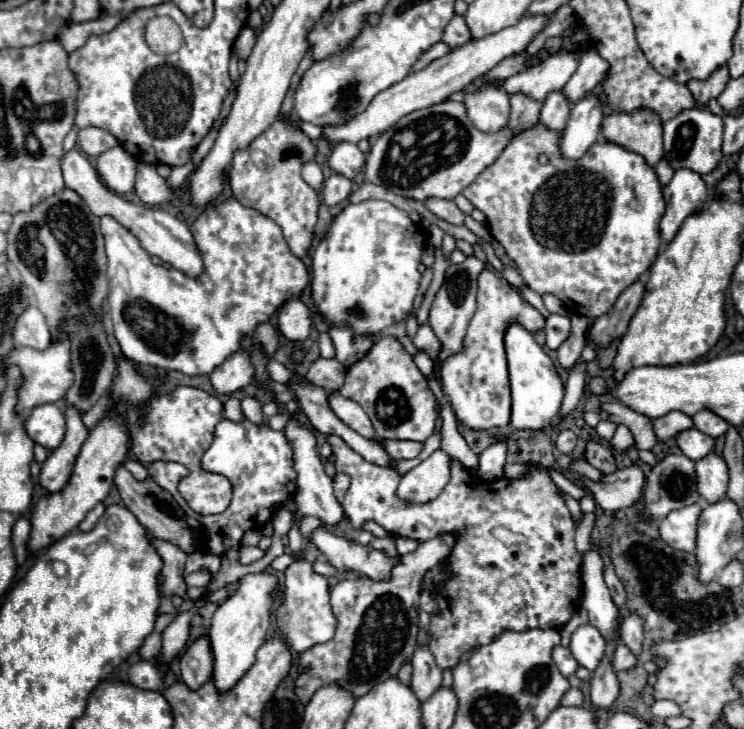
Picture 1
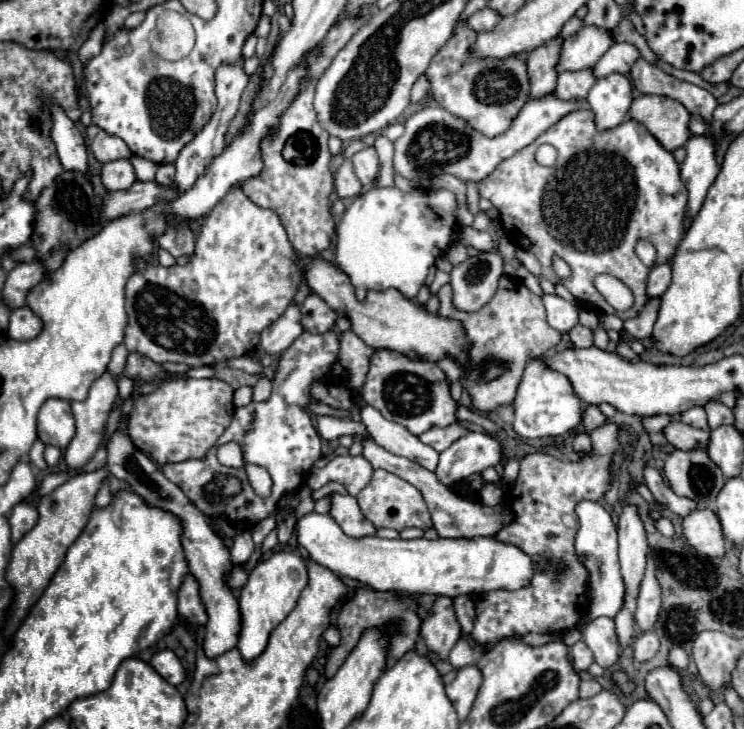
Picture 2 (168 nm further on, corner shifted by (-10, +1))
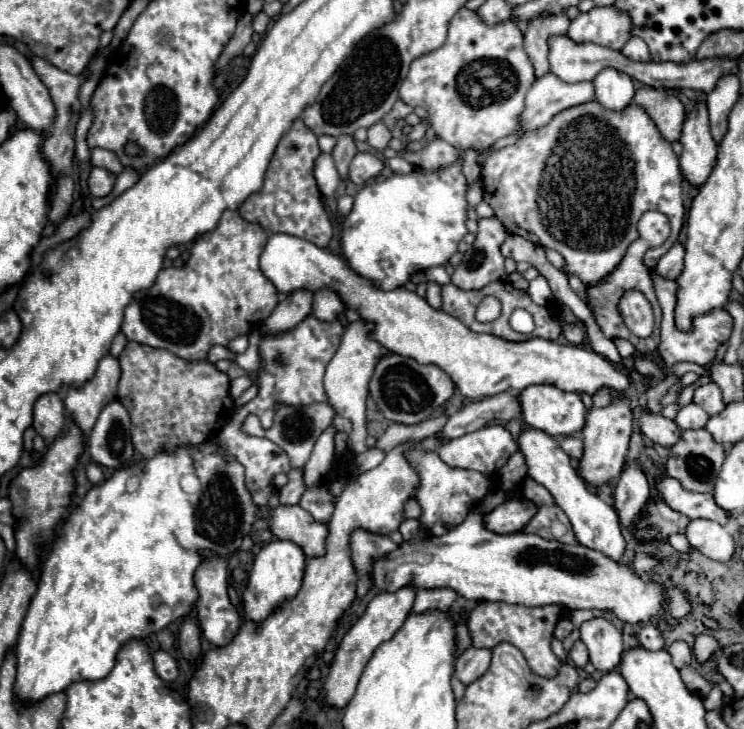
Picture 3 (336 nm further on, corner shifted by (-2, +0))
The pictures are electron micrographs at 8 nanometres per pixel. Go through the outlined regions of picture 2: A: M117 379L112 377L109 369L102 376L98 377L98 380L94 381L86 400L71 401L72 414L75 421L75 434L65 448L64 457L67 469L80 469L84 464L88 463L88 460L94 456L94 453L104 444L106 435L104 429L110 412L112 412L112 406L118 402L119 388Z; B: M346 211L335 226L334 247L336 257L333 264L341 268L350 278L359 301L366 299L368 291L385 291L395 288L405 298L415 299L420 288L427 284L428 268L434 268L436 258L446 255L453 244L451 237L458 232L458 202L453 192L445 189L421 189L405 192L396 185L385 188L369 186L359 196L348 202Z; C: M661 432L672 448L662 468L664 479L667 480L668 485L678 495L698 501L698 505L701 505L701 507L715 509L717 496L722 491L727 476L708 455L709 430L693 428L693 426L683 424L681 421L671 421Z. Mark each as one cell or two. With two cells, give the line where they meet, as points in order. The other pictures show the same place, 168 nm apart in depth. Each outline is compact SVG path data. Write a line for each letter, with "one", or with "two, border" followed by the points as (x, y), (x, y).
A: one
B: one
C: two, border (672, 449), (684, 450), (693, 447), (703, 447), (706, 449)

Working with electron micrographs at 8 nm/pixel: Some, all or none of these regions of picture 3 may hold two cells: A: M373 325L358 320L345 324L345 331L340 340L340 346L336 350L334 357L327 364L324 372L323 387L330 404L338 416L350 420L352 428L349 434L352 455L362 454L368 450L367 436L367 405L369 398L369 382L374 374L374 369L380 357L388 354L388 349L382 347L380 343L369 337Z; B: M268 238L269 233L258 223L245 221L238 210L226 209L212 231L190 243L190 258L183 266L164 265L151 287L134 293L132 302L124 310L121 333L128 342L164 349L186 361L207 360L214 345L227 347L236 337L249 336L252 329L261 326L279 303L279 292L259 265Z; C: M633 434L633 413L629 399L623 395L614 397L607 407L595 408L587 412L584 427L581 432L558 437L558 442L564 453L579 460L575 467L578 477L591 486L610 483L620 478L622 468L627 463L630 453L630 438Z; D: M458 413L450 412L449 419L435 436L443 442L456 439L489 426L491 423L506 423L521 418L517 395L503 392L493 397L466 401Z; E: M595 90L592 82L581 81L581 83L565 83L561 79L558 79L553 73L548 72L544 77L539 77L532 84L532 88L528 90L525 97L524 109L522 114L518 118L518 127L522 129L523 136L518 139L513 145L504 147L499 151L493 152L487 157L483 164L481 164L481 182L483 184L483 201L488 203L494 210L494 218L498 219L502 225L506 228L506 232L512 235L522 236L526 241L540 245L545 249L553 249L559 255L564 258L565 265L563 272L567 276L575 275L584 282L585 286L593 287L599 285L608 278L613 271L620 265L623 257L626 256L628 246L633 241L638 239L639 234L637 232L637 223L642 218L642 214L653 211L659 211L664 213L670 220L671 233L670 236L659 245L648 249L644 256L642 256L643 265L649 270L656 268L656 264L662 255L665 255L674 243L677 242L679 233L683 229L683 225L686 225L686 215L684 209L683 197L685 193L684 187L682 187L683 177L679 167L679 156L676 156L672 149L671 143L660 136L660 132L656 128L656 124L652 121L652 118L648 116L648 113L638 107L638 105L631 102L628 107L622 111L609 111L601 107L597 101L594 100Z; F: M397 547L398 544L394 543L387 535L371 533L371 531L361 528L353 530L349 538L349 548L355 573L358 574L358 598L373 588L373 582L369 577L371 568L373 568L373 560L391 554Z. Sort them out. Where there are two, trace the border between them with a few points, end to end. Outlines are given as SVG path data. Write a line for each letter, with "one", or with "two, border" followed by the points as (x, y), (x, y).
A: one
B: one
C: two, border (578, 433), (583, 448), (579, 459)
D: one
E: two, border (593, 100), (569, 106), (558, 112), (546, 124), (524, 134)
F: one

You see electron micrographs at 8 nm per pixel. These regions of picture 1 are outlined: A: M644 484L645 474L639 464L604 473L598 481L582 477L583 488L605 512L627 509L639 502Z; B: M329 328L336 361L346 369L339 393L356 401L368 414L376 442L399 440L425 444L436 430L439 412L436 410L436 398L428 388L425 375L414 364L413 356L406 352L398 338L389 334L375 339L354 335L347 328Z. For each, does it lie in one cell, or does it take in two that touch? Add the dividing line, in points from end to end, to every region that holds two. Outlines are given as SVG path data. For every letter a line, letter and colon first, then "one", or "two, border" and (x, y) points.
A: one
B: two, border (375, 339), (364, 355), (346, 370)

